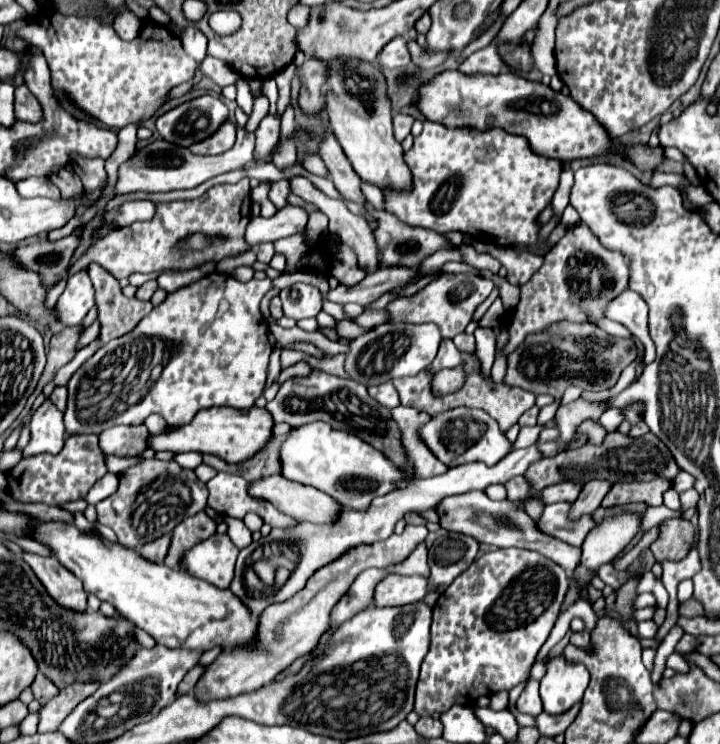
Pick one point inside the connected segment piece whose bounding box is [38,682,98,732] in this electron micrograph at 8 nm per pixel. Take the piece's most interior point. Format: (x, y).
(51, 716)

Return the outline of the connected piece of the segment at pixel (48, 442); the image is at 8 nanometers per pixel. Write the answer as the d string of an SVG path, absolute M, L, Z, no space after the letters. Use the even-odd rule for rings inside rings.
M44 400L44 404L32 414L30 420L32 438L24 448L24 456L52 452L58 454L64 446L64 422L62 412L54 406L52 400Z

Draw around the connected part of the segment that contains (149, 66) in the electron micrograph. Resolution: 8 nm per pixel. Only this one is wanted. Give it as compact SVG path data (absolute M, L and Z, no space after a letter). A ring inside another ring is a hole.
M42 10L36 18L34 26L26 26L18 32L18 36L22 36L28 44L38 44L40 50L44 52L50 72L52 72L52 82L56 86L56 90L66 90L68 96L76 102L78 108L86 110L88 114L92 114L94 118L98 118L100 122L106 124L106 128L110 130L120 130L130 122L142 122L146 118L150 118L164 102L166 102L166 94L170 88L182 84L182 82L190 82L196 74L196 60L190 58L178 36L174 36L170 30L166 30L164 26L154 26L150 22L144 22L140 36L132 42L122 40L112 26L102 24L96 18L64 18L62 14L52 14L50 16L50 24L48 24L48 10Z

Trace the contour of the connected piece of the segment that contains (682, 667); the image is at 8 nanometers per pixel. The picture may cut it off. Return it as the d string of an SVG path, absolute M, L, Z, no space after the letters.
M676 652L666 658L666 666L672 668L672 670L676 670L676 672L688 672L688 664L686 664L684 658L682 658L680 654L676 654Z

